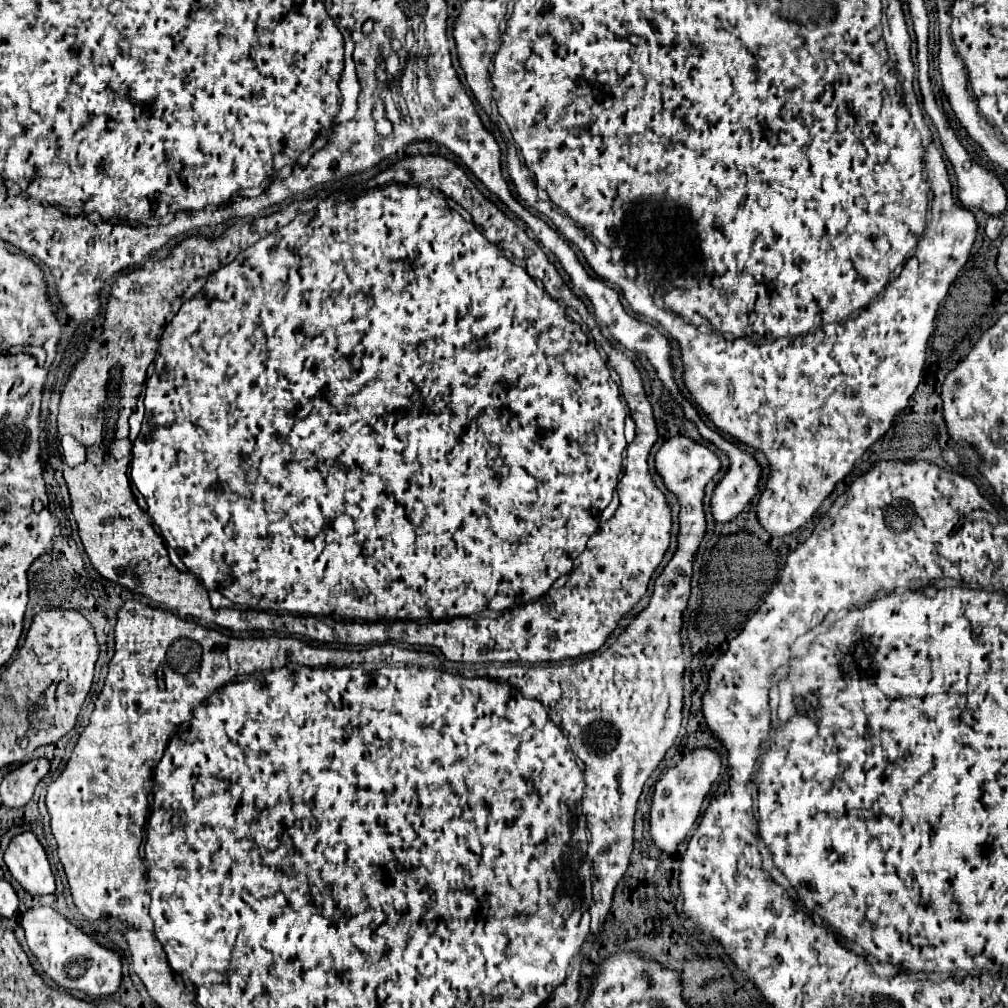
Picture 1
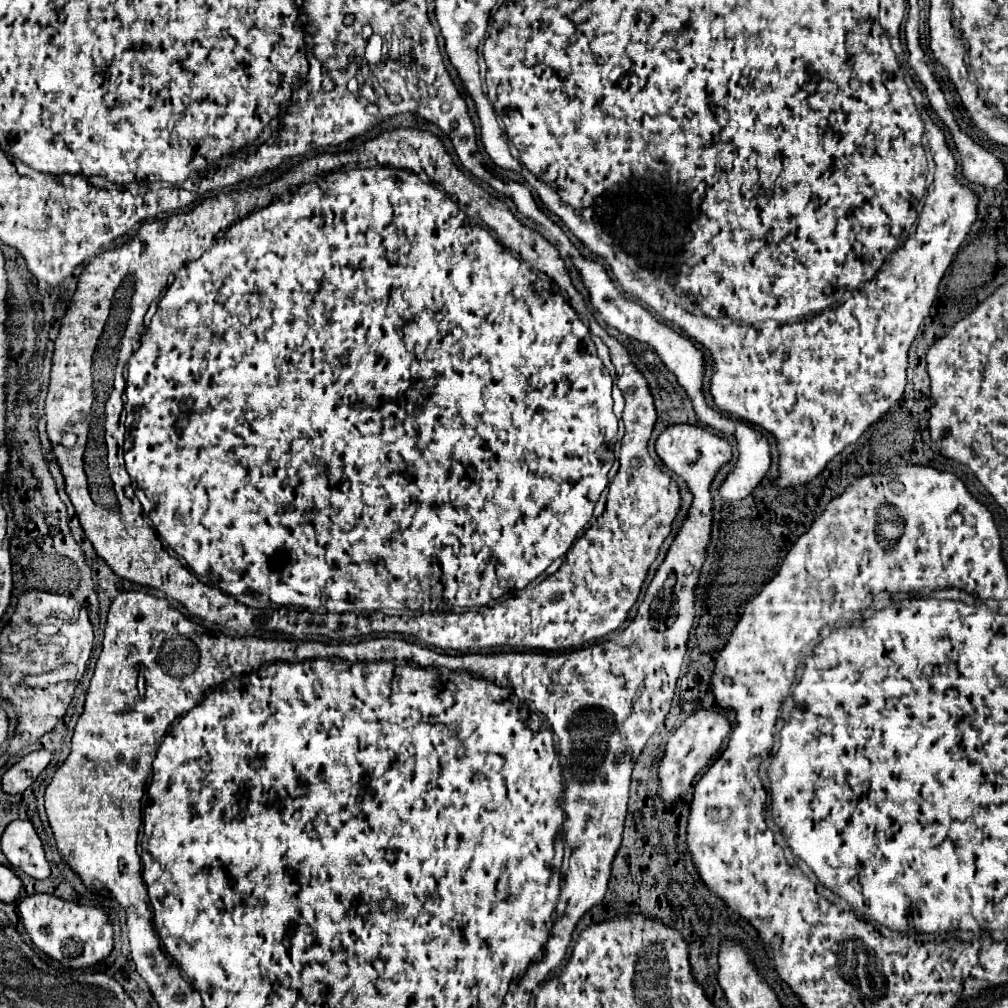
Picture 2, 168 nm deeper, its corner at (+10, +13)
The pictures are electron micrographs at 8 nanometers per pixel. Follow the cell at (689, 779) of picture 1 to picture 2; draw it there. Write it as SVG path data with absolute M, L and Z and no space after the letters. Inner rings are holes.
M698 710L692 714L674 736L670 736L666 744L666 752L658 764L658 778L660 778L660 794L658 798L670 806L672 802L680 800L680 796L690 788L698 770L702 770L710 758L720 750L724 736L730 732L730 724L722 714L714 714L708 710Z

